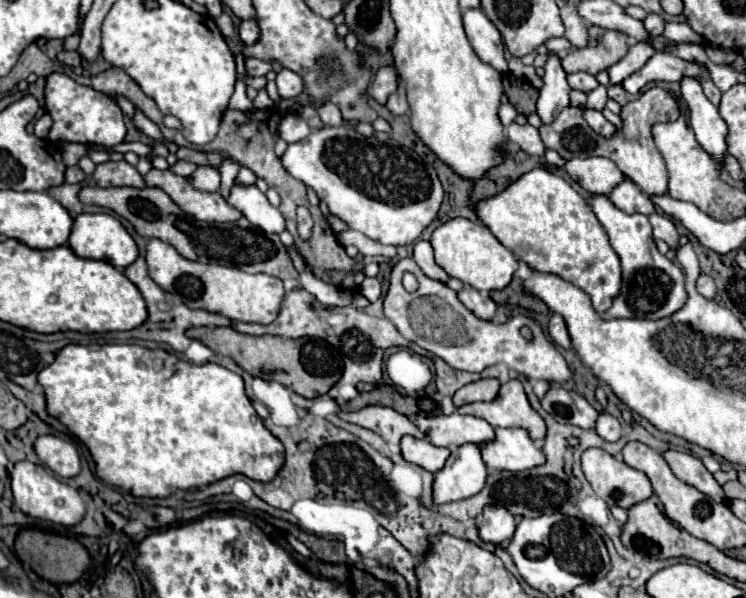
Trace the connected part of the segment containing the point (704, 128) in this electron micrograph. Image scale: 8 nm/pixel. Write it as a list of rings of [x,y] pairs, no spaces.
[[[694,78],[682,80],[682,98],[690,110],[690,128],[698,144],[718,162],[724,166],[728,154],[728,126],[720,118],[718,108],[704,96],[702,84]]]

